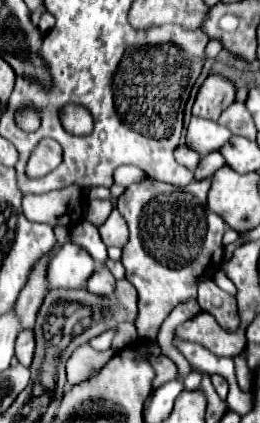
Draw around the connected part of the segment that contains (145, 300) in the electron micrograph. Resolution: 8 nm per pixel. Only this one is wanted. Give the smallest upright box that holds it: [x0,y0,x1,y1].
[116,176,226,342]

